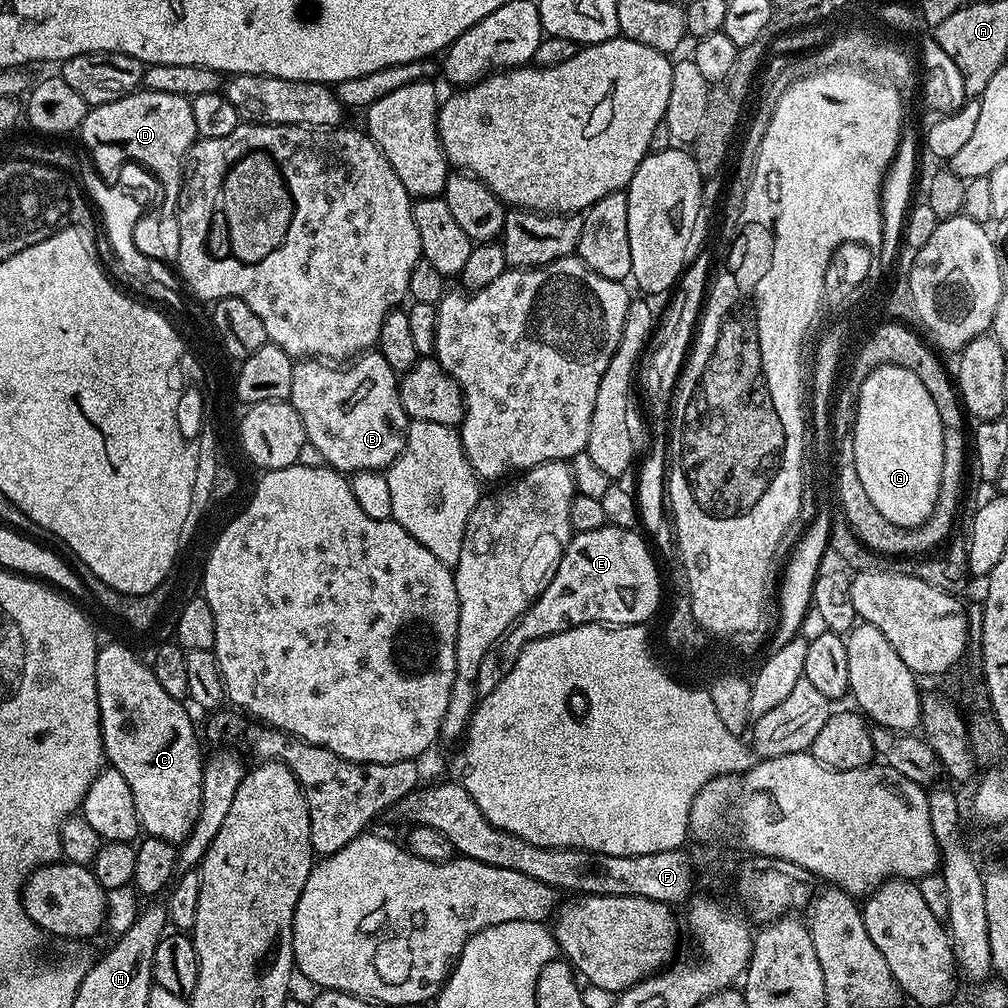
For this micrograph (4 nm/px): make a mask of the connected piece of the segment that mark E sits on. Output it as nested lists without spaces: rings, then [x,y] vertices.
[[[605,526],[598,530],[575,533],[571,542],[564,547],[562,562],[558,562],[558,570],[554,574],[550,586],[546,586],[543,594],[524,611],[524,615],[511,629],[510,636],[516,640],[508,638],[503,641],[504,653],[501,656],[498,654],[499,651],[493,650],[486,654],[486,658],[482,658],[476,679],[477,693],[481,697],[490,694],[490,690],[494,690],[494,686],[498,686],[498,682],[502,682],[502,678],[506,678],[506,674],[510,674],[510,670],[525,644],[577,628],[583,624],[627,626],[648,622],[660,604],[660,572],[656,569],[655,558],[652,557],[653,549],[650,544],[650,549],[648,549],[647,543],[649,544],[649,541],[639,531],[631,528]]]

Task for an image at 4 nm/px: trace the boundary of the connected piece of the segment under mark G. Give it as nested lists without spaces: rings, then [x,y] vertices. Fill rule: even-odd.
[[[882,365],[873,370],[858,388],[855,419],[851,425],[852,460],[858,470],[858,482],[870,498],[874,510],[899,528],[917,528],[924,524],[936,508],[936,499],[942,495],[940,479],[944,465],[946,429],[938,416],[937,407],[929,391],[911,369],[896,365]]]

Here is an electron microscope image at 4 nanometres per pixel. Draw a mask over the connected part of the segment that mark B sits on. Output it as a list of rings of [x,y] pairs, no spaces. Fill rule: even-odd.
[[[369,350],[355,357],[347,366],[329,366],[327,363],[321,362],[316,358],[301,359],[299,362],[294,363],[294,379],[290,386],[288,400],[294,406],[294,410],[298,410],[298,418],[302,418],[302,426],[304,427],[307,443],[313,444],[318,450],[318,454],[322,454],[324,464],[327,467],[336,469],[337,472],[355,474],[357,472],[379,472],[381,470],[387,470],[402,454],[404,443],[408,437],[408,425],[410,421],[400,401],[398,373],[390,366],[390,362],[386,362],[386,358],[382,358],[382,354],[378,350]]]

